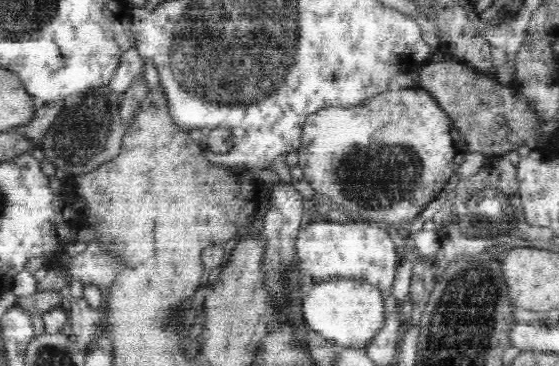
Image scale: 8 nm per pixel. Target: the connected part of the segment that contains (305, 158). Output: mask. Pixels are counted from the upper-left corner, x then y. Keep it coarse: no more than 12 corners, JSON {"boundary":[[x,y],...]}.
{"boundary":[[419,85],[313,111],[296,149],[329,205],[418,217],[468,152]]}

